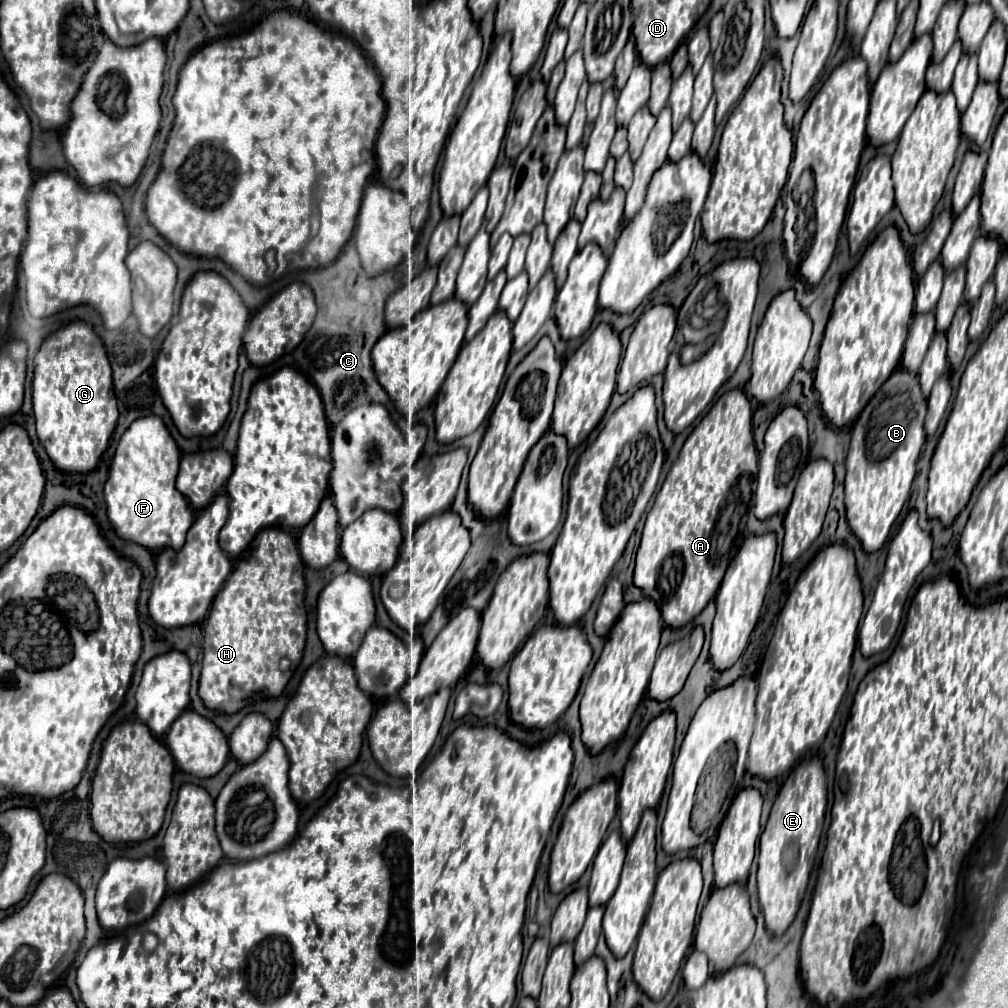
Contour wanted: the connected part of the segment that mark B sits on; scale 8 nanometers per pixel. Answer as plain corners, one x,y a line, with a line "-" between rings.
896,369
884,381
882,389
868,401
852,427
850,449
846,455
844,505
848,525
866,553
874,553
886,543
890,527
910,495
916,461
926,439
924,415
926,399
920,391
918,377
906,369

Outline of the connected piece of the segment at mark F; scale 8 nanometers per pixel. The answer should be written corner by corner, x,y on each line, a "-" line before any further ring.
140,417
124,431
104,485
108,519
122,539
140,543
148,549
160,549
166,545
180,549
184,545
186,531
194,521
194,511
174,485
178,461
180,449
160,417

